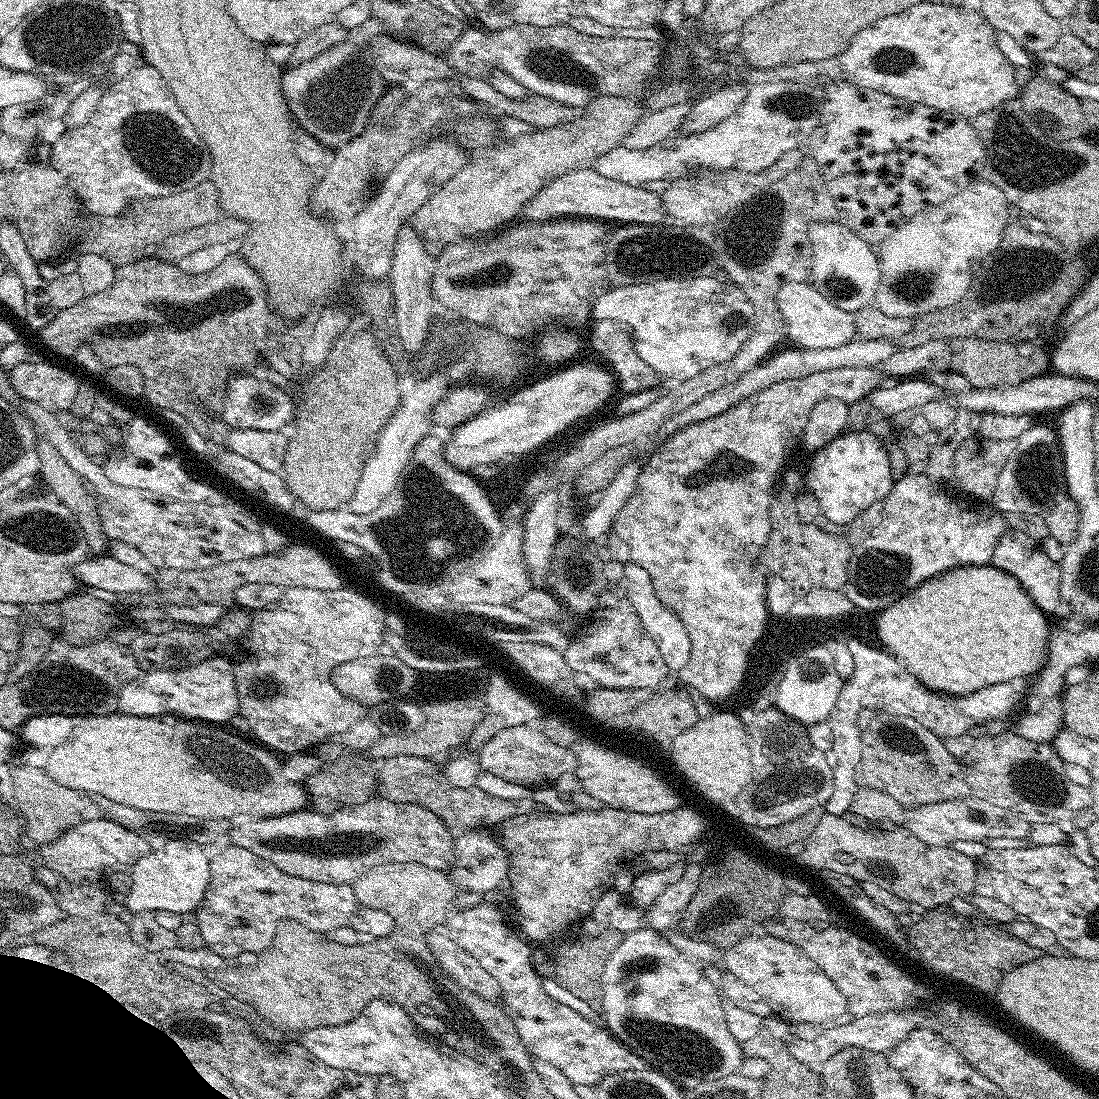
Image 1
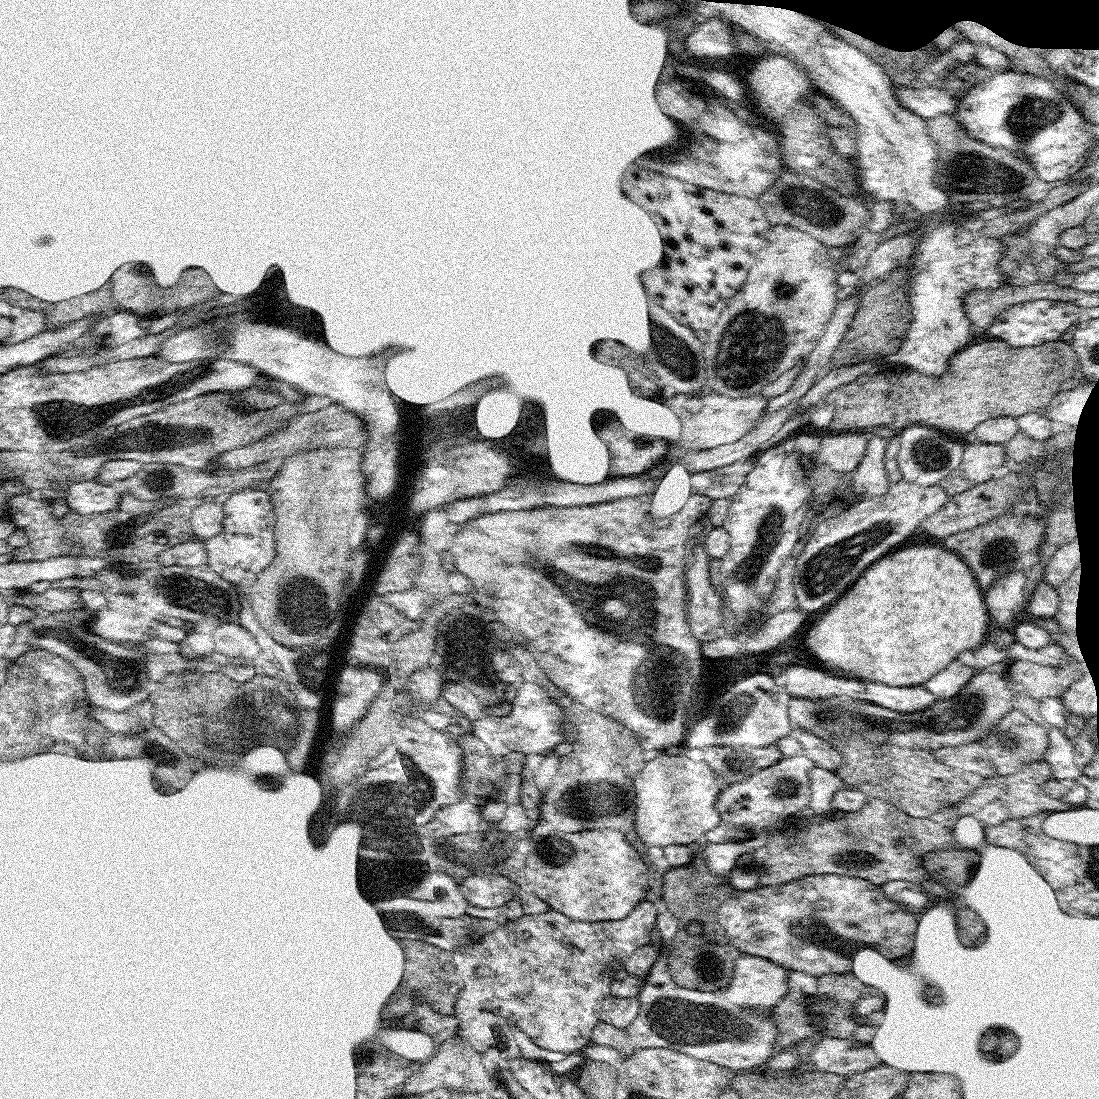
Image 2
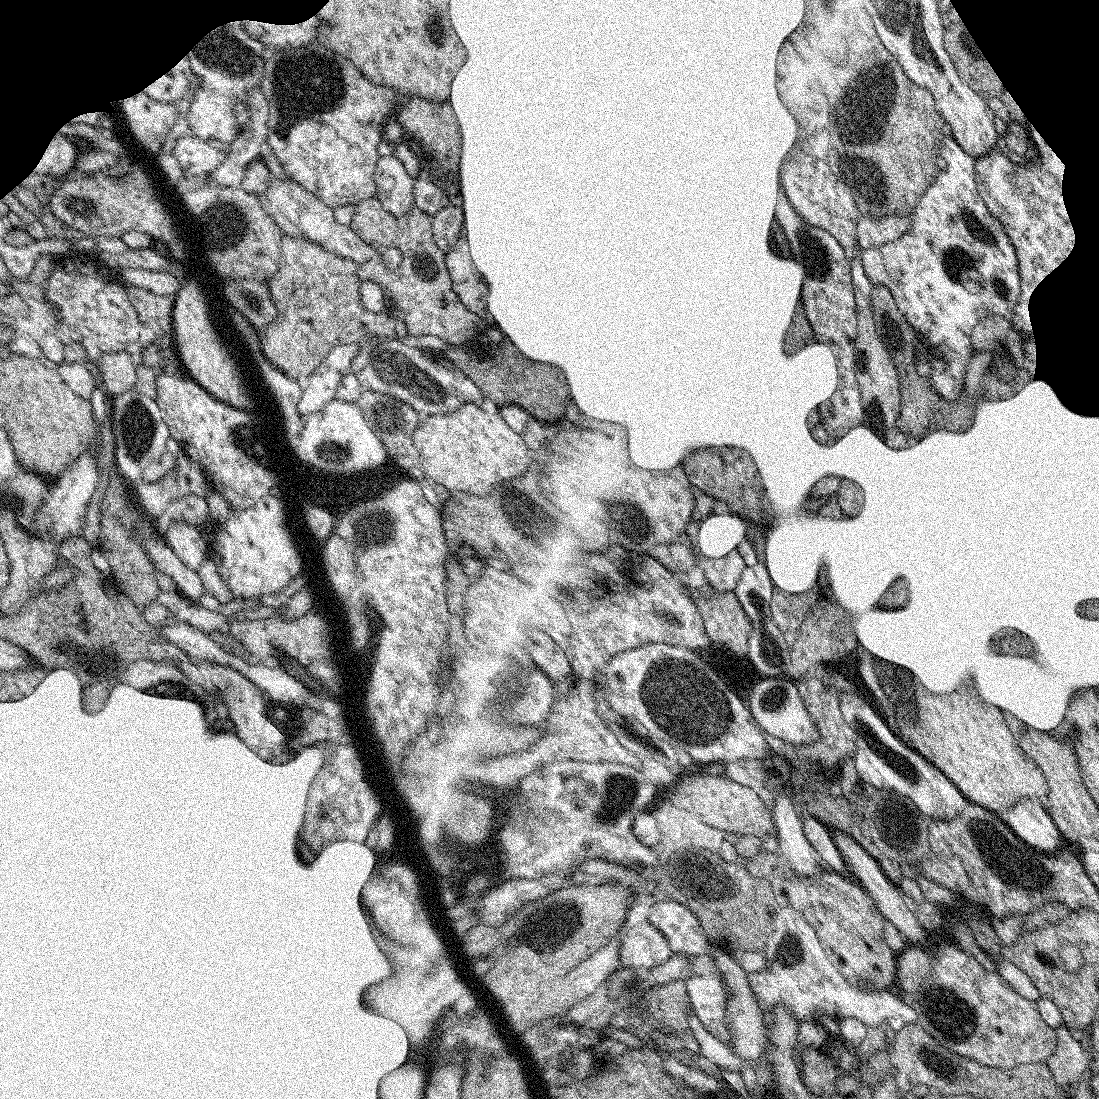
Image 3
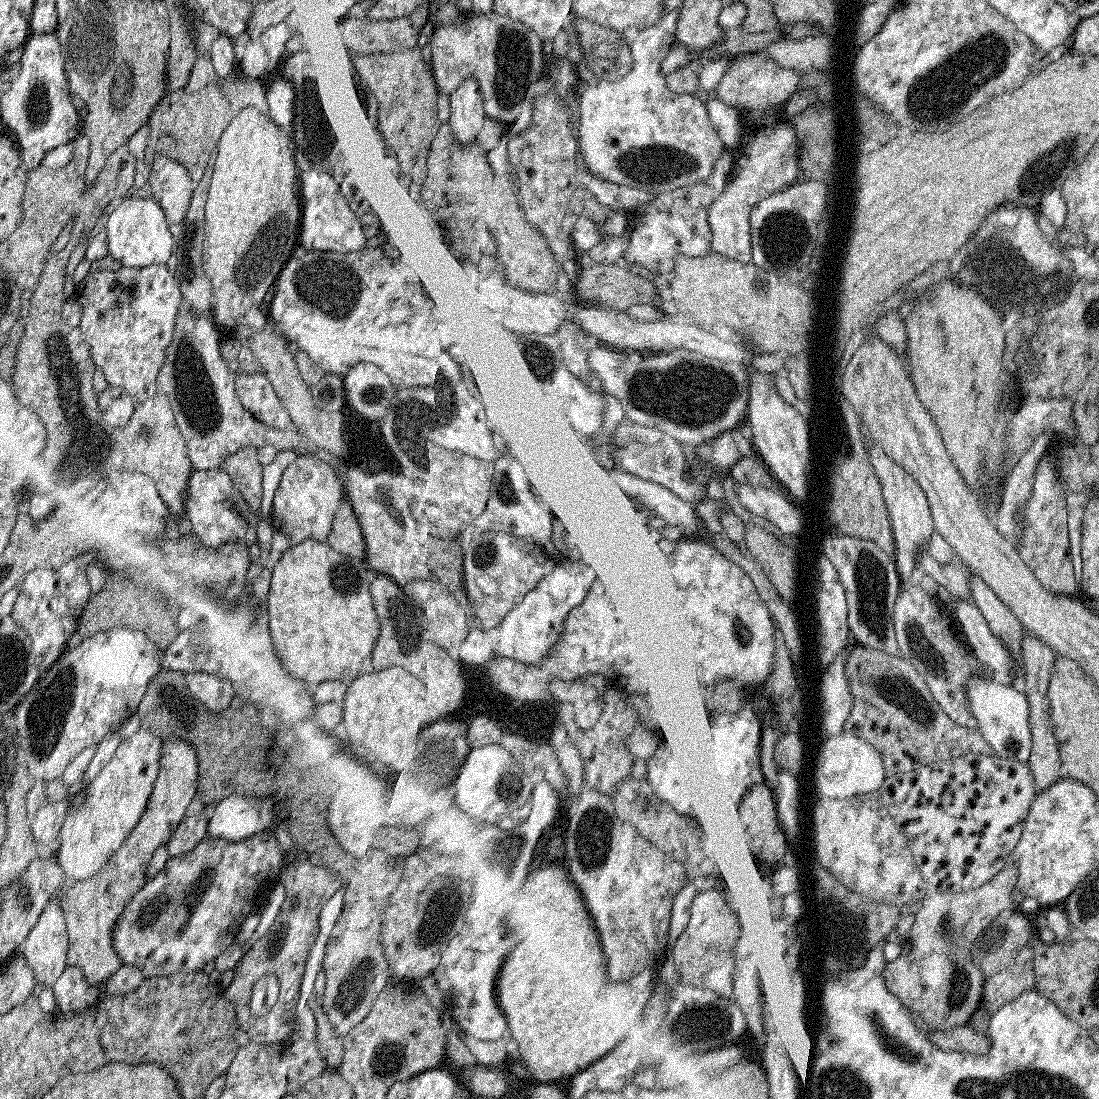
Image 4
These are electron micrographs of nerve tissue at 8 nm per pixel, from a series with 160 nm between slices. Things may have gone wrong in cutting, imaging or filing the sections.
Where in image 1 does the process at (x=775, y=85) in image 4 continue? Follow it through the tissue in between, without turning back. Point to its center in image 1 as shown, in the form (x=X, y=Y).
(x=265, y=449)

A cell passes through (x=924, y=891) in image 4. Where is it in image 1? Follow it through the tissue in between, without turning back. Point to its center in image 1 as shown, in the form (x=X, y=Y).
(x=931, y=260)

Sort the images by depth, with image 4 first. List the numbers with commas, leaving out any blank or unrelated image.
4, 1, 3, 2

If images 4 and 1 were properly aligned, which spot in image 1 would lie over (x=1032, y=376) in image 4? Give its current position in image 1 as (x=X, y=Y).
(x=439, y=50)

